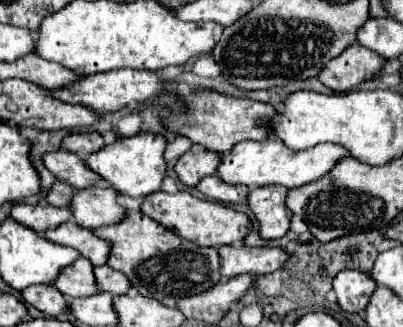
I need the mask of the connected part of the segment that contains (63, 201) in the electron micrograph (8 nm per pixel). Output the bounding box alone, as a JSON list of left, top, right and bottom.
[45,182,77,208]

